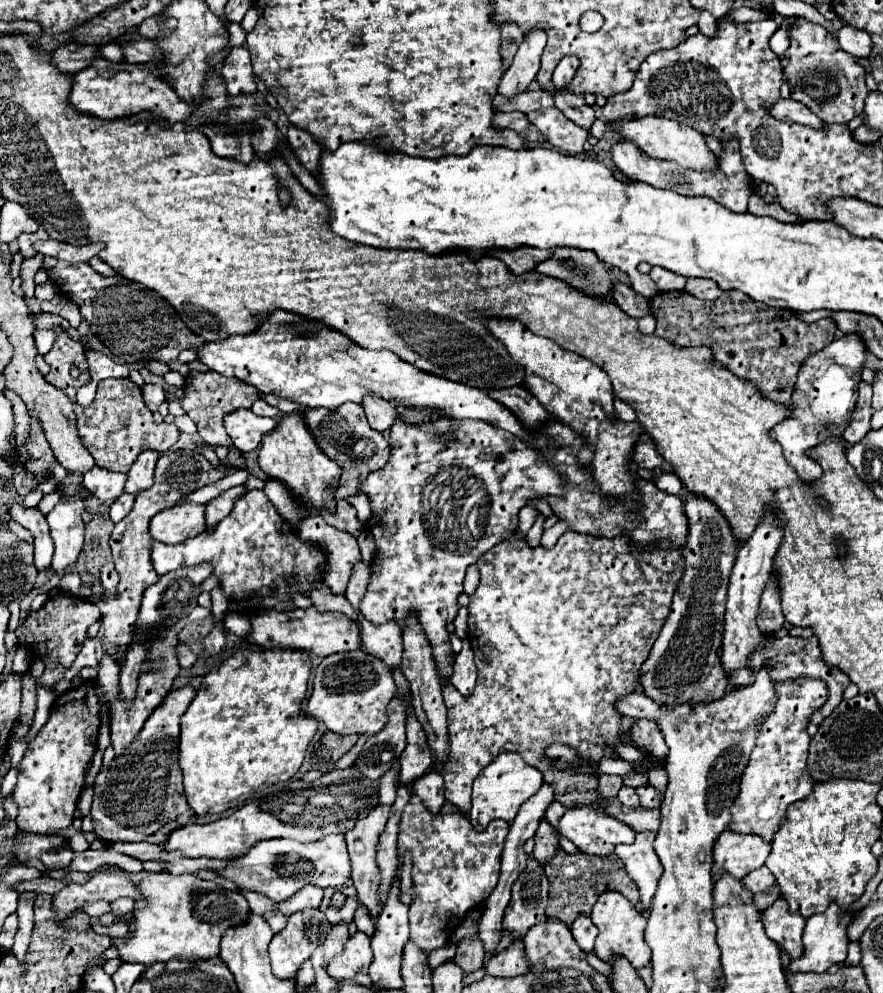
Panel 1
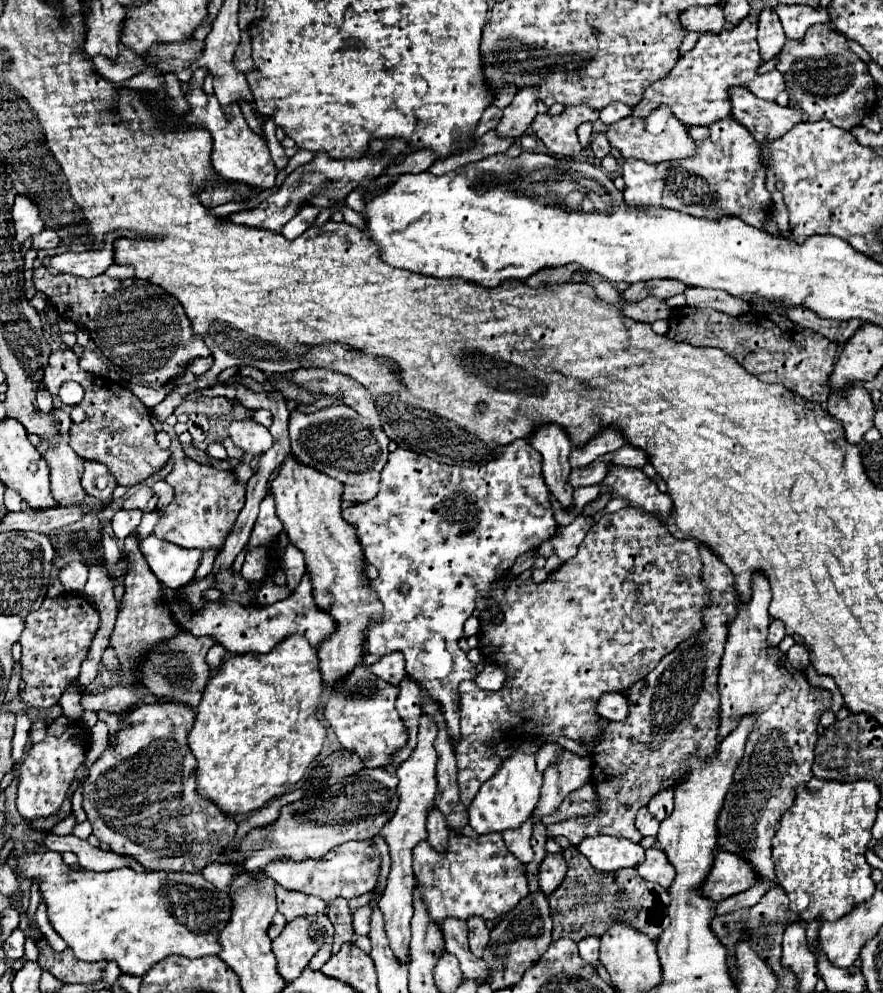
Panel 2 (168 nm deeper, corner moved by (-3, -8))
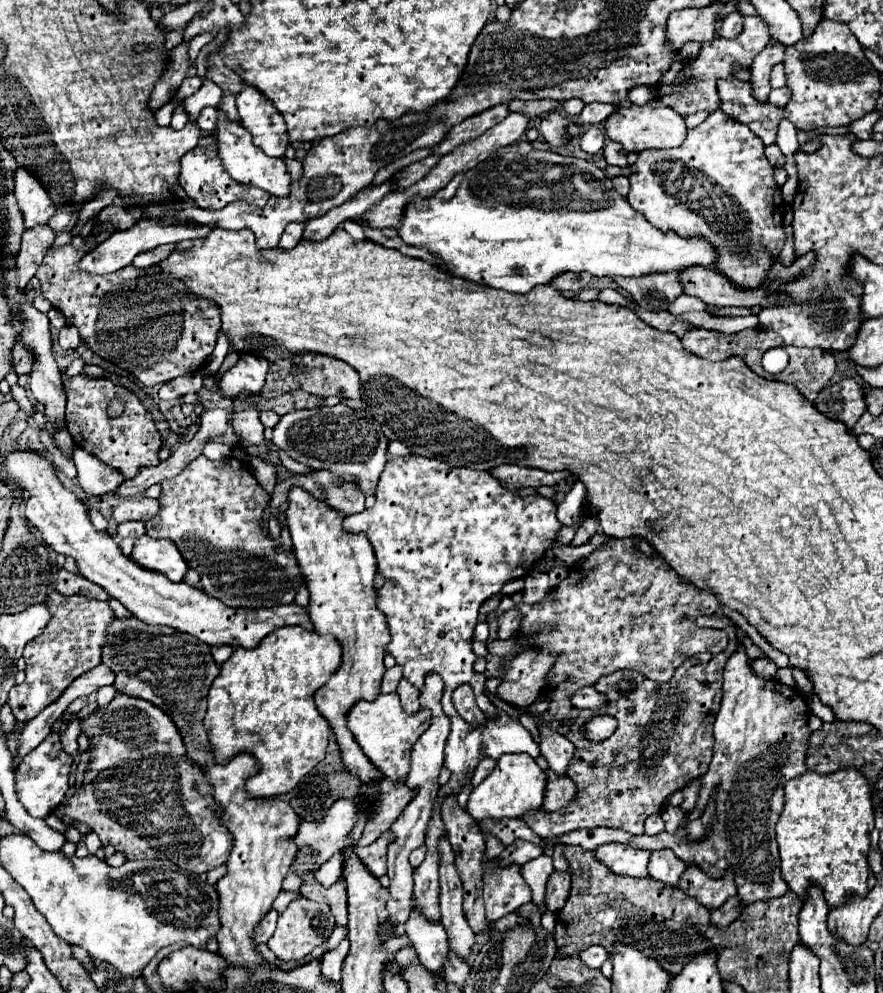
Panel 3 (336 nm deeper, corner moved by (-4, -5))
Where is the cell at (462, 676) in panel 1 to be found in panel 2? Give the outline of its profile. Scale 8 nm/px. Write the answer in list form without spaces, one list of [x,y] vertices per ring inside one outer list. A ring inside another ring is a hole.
[[[487,664],[483,672],[479,672],[475,684],[483,690],[501,690],[507,680],[507,672],[499,664]]]

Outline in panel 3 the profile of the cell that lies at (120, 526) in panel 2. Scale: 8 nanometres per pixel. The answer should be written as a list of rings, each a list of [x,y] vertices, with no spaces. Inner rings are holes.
[[[128,521],[128,523],[118,525],[118,535],[120,537],[140,537],[144,533],[146,533],[146,529],[144,529],[142,521]]]

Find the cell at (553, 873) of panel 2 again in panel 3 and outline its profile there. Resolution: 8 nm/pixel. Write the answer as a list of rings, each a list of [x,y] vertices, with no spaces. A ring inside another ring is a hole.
[[[554,871],[548,877],[548,883],[546,883],[546,899],[544,899],[546,907],[552,913],[556,913],[560,907],[564,907],[568,891],[570,891],[570,875],[568,875],[568,871],[566,873]]]

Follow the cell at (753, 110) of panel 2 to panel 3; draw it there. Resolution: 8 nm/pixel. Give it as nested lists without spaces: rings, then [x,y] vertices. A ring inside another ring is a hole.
[[[730,79],[730,81],[720,81],[718,83],[718,95],[720,95],[720,109],[730,115],[732,119],[744,123],[750,127],[752,133],[756,133],[764,145],[772,145],[776,143],[776,131],[778,131],[778,123],[784,117],[784,107],[776,107],[772,103],[764,103],[752,97],[752,85],[748,81],[738,81],[738,79]]]

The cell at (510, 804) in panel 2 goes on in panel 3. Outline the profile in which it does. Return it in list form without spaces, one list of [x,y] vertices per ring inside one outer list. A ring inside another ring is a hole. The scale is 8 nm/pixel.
[[[526,753],[502,755],[498,759],[494,771],[478,787],[472,789],[466,811],[472,815],[474,821],[520,817],[528,811],[542,807],[544,787],[546,787],[546,775],[530,755],[526,755]]]

